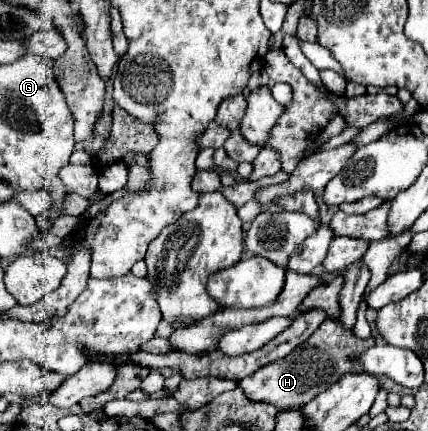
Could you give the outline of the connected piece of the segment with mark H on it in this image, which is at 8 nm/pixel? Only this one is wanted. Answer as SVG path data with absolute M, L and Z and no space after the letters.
M327 318L301 346L297 346L287 358L267 364L259 368L257 372L249 374L239 382L247 398L271 402L279 410L305 406L315 398L319 392L327 390L337 378L343 376L343 372L361 372L359 366L351 366L351 350L367 350L367 346L373 346L375 338L369 336L367 340L359 340L353 330L345 328L339 318Z

